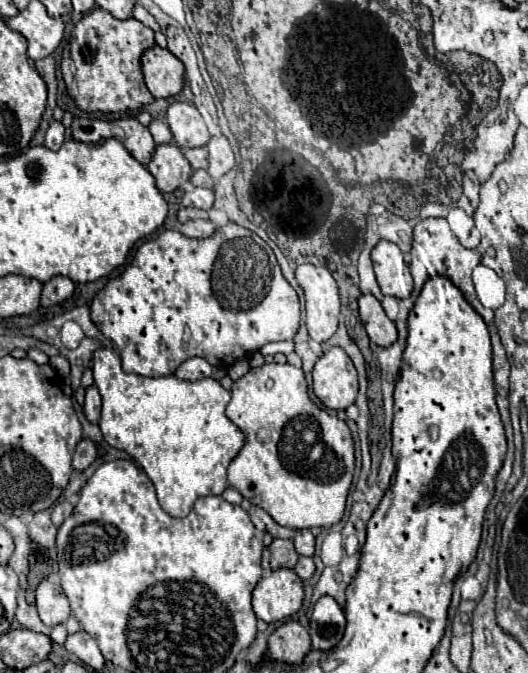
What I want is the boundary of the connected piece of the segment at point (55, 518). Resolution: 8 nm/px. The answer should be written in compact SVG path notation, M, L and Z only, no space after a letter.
M66 500L60 502L60 504L56 504L54 510L52 510L52 524L60 526L70 514L72 514L72 504L68 504Z

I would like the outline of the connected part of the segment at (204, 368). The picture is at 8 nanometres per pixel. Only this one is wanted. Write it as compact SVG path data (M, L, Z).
M188 358L176 368L174 376L182 380L202 380L212 376L212 366L204 358Z

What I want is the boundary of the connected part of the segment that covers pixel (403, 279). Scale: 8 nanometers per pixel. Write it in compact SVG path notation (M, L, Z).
M382 240L372 250L374 274L384 296L408 298L412 292L412 276L402 258L400 248L394 242Z

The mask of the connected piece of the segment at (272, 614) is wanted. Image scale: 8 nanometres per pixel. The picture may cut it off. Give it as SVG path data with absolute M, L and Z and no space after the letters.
M278 568L256 584L252 592L252 606L256 616L270 624L298 612L302 598L302 580L294 570Z

